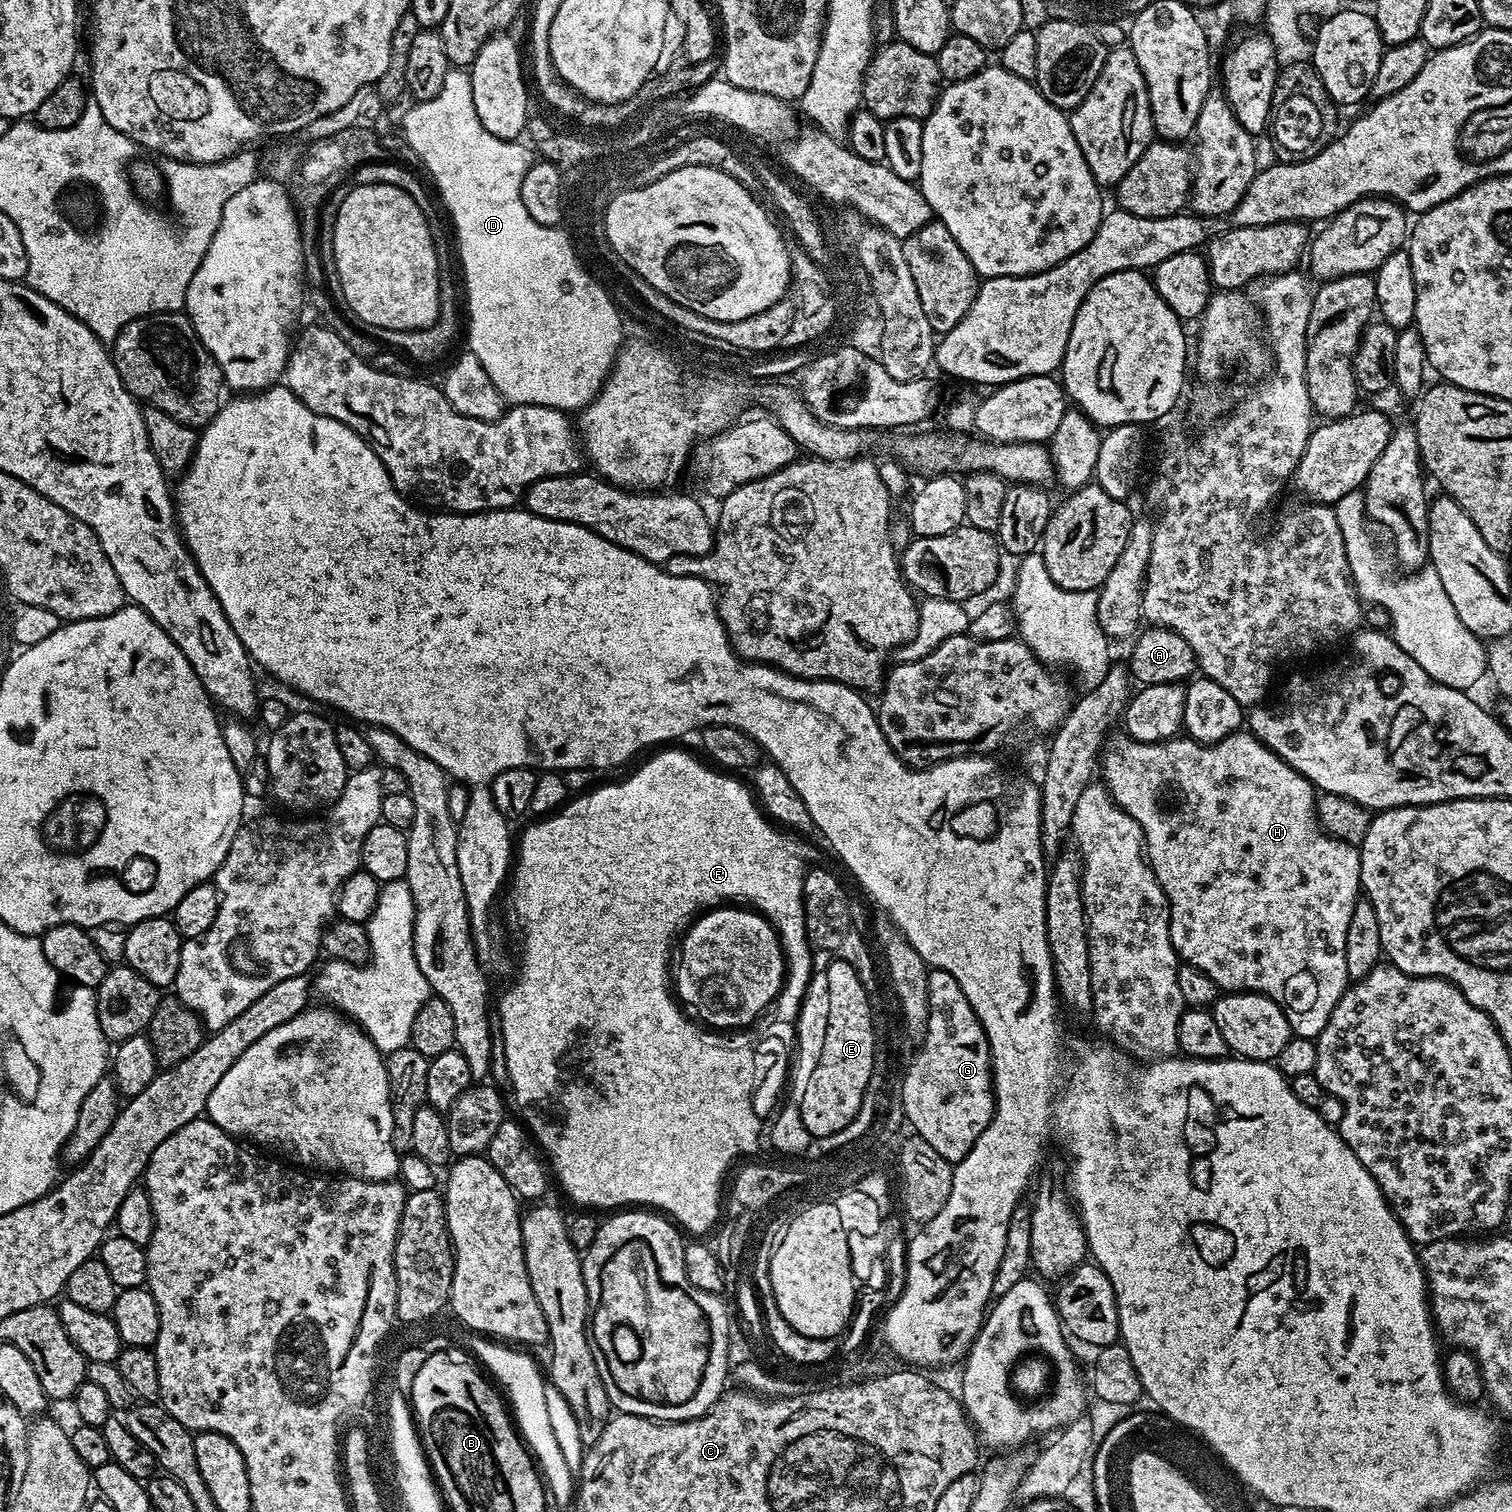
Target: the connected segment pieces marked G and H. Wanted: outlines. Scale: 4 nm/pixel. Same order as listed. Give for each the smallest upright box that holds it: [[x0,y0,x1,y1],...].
[[898,971,996,1162],[1102,730,1362,1040]]

